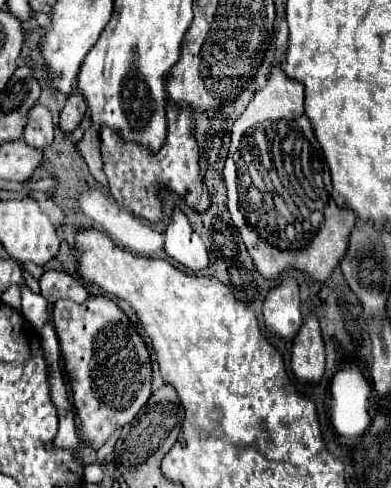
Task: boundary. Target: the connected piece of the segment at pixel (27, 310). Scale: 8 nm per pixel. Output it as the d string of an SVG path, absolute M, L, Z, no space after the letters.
M21 285L21 293L23 293L23 307L21 307L21 313L23 317L39 331L43 329L43 325L47 323L49 319L49 303L41 297L41 295L35 295L29 291L29 287Z

